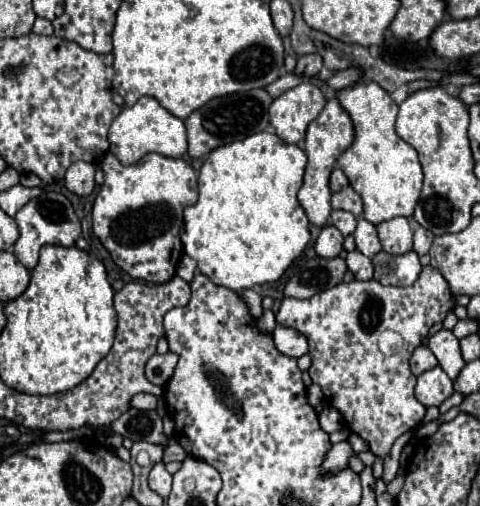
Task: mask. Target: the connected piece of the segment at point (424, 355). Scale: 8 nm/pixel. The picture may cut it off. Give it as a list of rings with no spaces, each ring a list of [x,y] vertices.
[[[419,345],[415,351],[413,351],[413,357],[411,357],[411,371],[415,375],[421,375],[429,369],[437,367],[437,359],[435,355],[425,347],[425,345]]]

